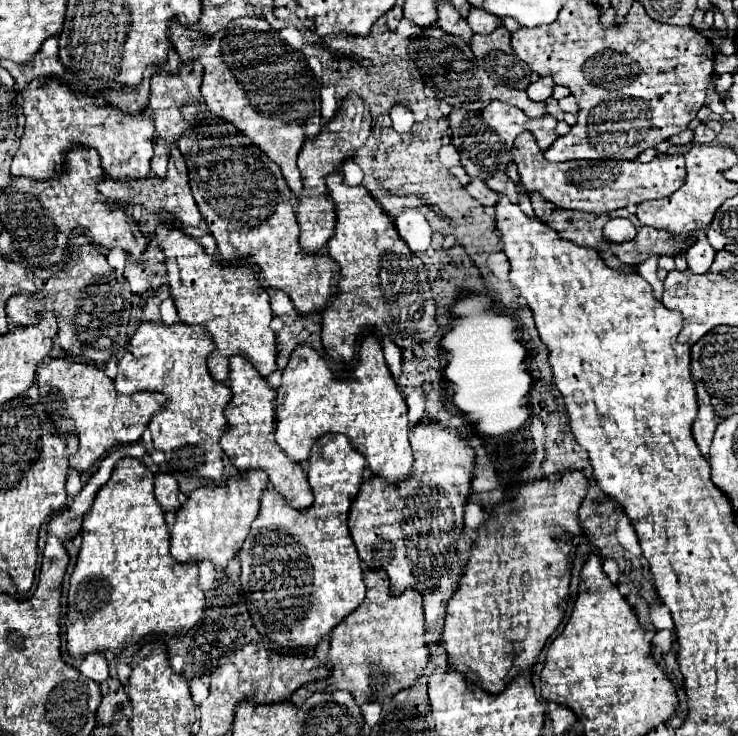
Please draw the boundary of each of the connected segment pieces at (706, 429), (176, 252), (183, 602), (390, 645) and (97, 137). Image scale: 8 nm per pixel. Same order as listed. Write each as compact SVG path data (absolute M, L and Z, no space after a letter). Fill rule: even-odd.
M696 390L696 392L698 392L698 416L692 424L692 434L702 456L708 458L710 440L716 430L716 422L714 422L716 414L714 414L714 408L710 406L710 394L706 390Z
M164 226L156 228L156 240L166 254L166 270L170 280L172 300L178 308L180 322L190 326L204 326L214 340L214 354L208 358L210 374L216 382L224 384L230 376L230 358L240 354L246 358L262 378L268 378L276 370L276 334L270 328L272 310L268 302L268 292L258 282L254 272L244 266L226 266L212 260L206 250L180 230L168 230Z
M124 458L116 464L110 480L100 488L92 510L84 516L84 524L82 524L82 546L78 552L78 560L74 566L74 572L70 576L70 590L68 590L68 612L66 612L66 648L68 654L72 658L78 656L88 656L88 654L118 654L118 650L126 648L128 644L138 644L140 640L147 637L148 634L180 634L184 630L192 630L196 624L200 624L202 614L204 614L204 594L198 588L198 566L194 562L188 564L180 564L170 556L168 550L168 542L170 542L170 532L166 528L164 522L164 512L158 506L158 502L154 500L154 474L140 462L134 458Z
M366 570L364 584L366 584L366 600L330 633L328 659L332 662L332 676L328 680L318 682L318 690L324 690L324 692L348 690L356 698L356 704L382 702L384 698L390 698L398 694L400 690L412 686L416 678L422 676L422 670L428 662L422 596L416 590L406 590L400 596L392 596L388 592L388 576L382 570L380 572Z
M34 80L22 94L26 130L20 148L12 160L14 178L52 180L64 170L66 154L74 146L86 146L100 154L102 168L112 180L142 180L150 176L150 160L154 146L154 122L148 112L124 116L108 106L101 95L88 96L72 92L58 80Z

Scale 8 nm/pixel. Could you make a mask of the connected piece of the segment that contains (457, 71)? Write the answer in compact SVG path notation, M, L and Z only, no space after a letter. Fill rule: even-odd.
M438 26L422 28L422 34L410 40L408 54L412 62L418 66L418 70L422 72L424 84L436 92L438 100L444 100L450 106L464 108L464 110L482 110L490 100L500 100L524 110L528 118L540 118L546 114L544 104L532 102L524 90L492 84L486 72L480 66L476 66L476 58L468 48L468 44L462 38L444 34L444 30L440 30Z

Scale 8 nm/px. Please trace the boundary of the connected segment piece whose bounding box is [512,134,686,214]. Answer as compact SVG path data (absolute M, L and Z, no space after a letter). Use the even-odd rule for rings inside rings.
M520 134L512 146L512 156L518 166L518 174L522 180L522 186L528 192L540 194L544 200L564 208L564 210L580 210L580 212L590 212L590 214L608 214L618 208L626 208L630 202L642 204L646 200L658 200L666 198L672 192L676 192L684 184L686 168L684 168L684 158L680 154L668 156L668 158L656 158L648 164L644 162L622 162L622 160L570 160L570 162L548 162L542 156L542 150L536 146L536 138L532 134Z

